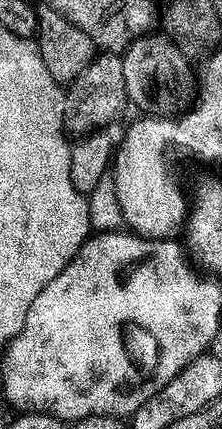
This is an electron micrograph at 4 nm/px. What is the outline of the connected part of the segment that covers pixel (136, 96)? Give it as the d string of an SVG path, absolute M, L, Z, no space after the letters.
M148 33L144 35L140 39L135 39L133 43L130 44L129 47L126 48L125 51L121 52L122 57L122 64L124 65L124 89L126 90L126 97L127 100L131 104L134 103L136 106L139 107L139 112L145 113L147 116L150 117L178 117L181 116L183 113L189 112L191 110L192 104L195 102L196 99L196 71L194 75L194 71L192 68L191 60L187 59L186 55L180 50L174 42L170 40L165 34L159 33L159 35L154 35L155 33Z

